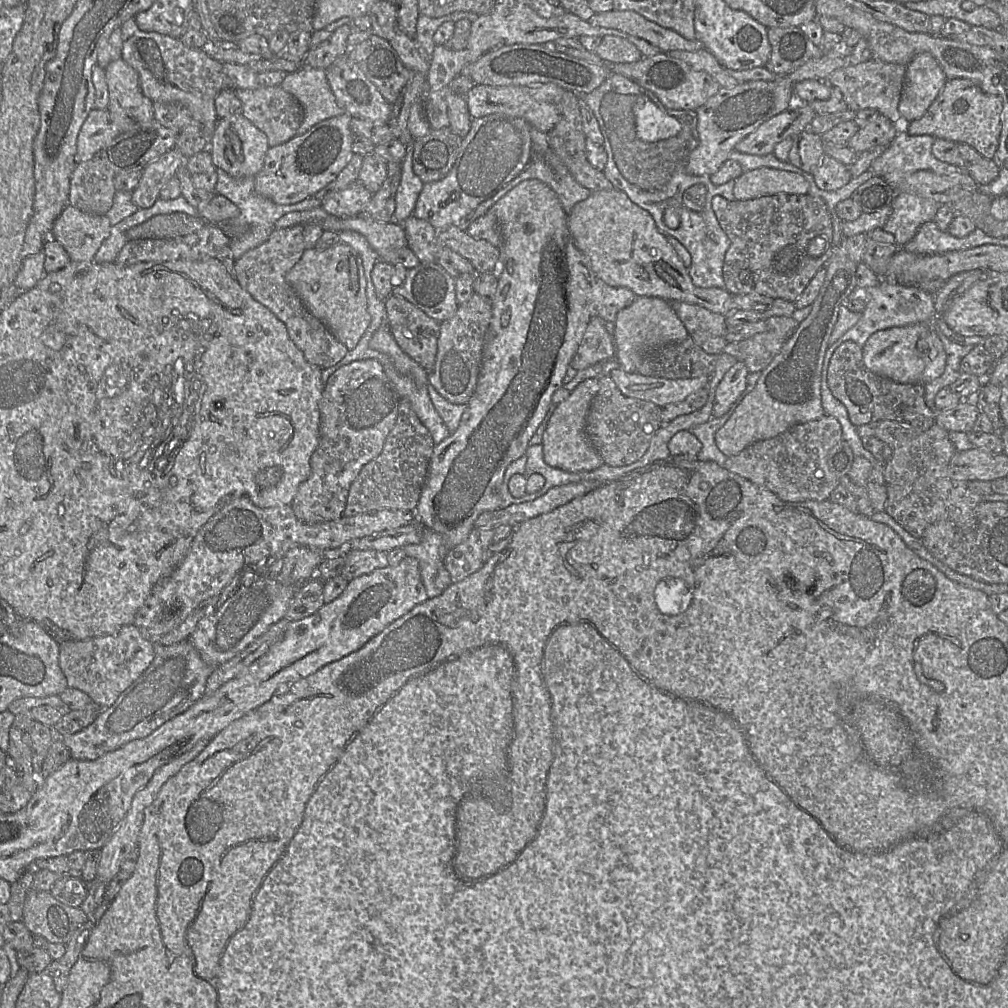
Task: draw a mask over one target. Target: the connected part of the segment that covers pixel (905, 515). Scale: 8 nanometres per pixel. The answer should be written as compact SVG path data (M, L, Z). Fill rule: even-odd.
M893 420L880 421L875 431L874 436L888 444L892 449L892 456L885 463L884 469L887 492L884 511L916 538L922 537L929 525L939 521L952 522L963 530L974 530L977 527L974 509L981 503L982 496L972 492L968 488L967 481L953 480L948 477L947 469L951 458L956 453L948 432L935 423L928 430L921 431Z

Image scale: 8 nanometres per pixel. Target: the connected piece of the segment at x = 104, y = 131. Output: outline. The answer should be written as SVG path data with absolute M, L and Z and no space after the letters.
M93 108L77 137L75 163L92 159L97 152L109 146L118 135L119 131L112 125L107 108L102 110Z

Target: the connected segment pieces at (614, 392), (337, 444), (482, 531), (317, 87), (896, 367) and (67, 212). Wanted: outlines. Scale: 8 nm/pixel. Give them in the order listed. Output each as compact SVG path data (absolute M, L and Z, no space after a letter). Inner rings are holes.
M609 375L599 378L599 390L589 408L585 432L605 464L626 466L639 460L661 425L660 407L623 395Z
M375 359L353 361L338 368L324 385L319 401L320 441L310 458L310 476L302 482L292 501L291 508L298 520L309 523L334 521L343 516L349 489L362 467L378 457L385 440L395 425L400 396L386 376L382 365Z
M474 527L465 541L449 550L444 566L452 583L465 579L484 565L490 556L489 547L493 537L494 529Z
M302 67L287 73L280 86L293 95L304 110L296 135L306 133L323 120L346 113L338 106L323 69Z
M932 322L893 327L873 333L862 347L865 367L901 384L926 384L938 378L946 365L946 352Z
M68 204L56 219L50 238L63 246L71 262L87 262L93 260L111 227L106 215L85 213Z

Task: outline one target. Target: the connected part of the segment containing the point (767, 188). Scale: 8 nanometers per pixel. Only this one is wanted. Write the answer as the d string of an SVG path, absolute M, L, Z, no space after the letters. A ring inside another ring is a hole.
M770 167L743 172L736 178L733 194L736 200L750 200L777 193L807 194L808 181L800 174Z

